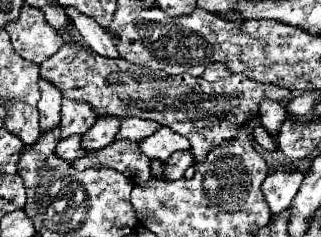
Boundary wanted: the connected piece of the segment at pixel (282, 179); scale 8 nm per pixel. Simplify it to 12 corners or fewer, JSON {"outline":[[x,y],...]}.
{"outline":[[281,167],[263,183],[271,213],[289,209],[303,173]]}

